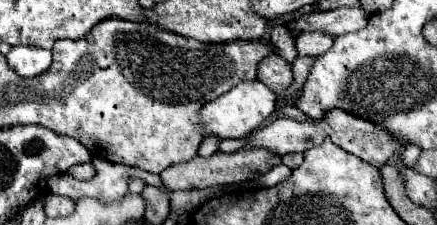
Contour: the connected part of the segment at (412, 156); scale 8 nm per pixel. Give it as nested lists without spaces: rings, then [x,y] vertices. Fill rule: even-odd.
[[[409,145],[404,148],[402,160],[406,167],[411,168],[418,160],[421,154],[421,149],[416,145]]]

